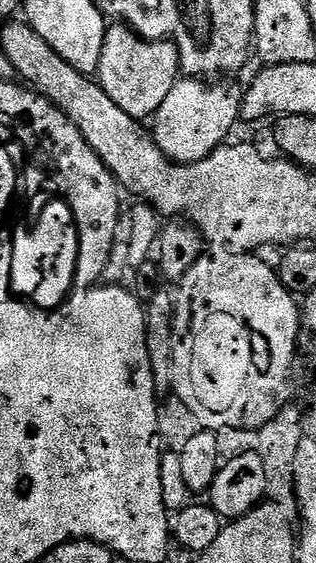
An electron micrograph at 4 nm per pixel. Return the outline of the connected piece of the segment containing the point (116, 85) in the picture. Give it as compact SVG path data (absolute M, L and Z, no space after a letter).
M112 25L105 36L97 81L130 118L154 119L165 100L175 94L175 81L181 77L179 52L167 41L147 41L126 25L116 25Z

